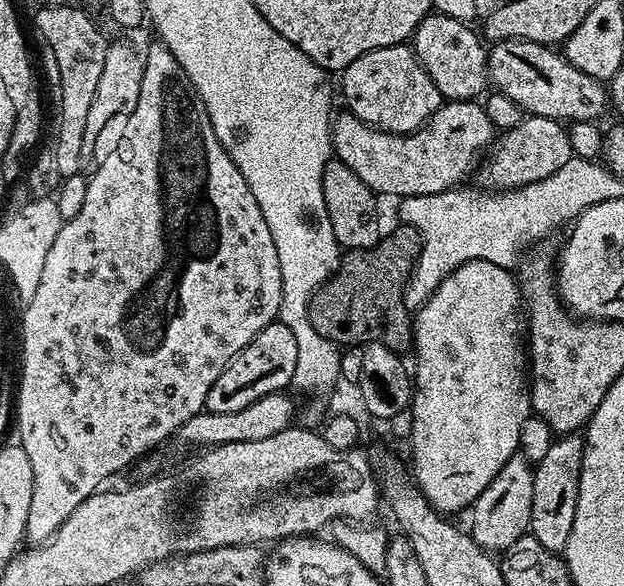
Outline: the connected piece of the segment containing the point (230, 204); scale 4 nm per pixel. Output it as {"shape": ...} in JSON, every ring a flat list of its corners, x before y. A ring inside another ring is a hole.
{"shape":[[155,39,155,42,148,47,147,53,145,49,141,95,137,95,137,107,133,107,133,115,129,115,129,124,125,126,125,135,121,135,121,143,117,143,113,155,109,155,109,159,105,159,105,163,101,163,101,167,97,167,97,171,90,174,87,190,85,191,85,203,81,203,81,211,77,211,77,215,73,215,73,219,64,221,61,231,57,231,57,239,53,239,53,247,49,247,49,255,45,255,45,268,41,270,41,283,37,283,37,295,33,295,33,299,26,302,24,308,27,310,23,313,23,378,19,381,19,438,17,438,17,444,19,448,25,451,25,455,29,455,29,463,33,467,33,483,35,484,33,500,29,502,26,540,32,546,42,545,50,541,51,536,61,527,61,523,65,523,65,519,69,519,69,515,73,515,73,511,77,511,77,507,81,507,81,503,85,503,85,499,89,499,94,493,100,492,102,485,99,484,102,481,107,481,114,473,129,468,142,453,157,448,166,437,174,438,181,426,189,419,193,419,193,415,204,412,209,387,213,387,213,383,217,383,217,375,221,375,221,371,225,371,225,367,229,367,231,360,266,325,271,324,278,318,280,307,281,267,277,259,277,247,273,247,273,235,269,235,269,227,265,223,265,215,261,215,261,207,257,207,257,199,253,195,253,191,249,191,249,183,245,183,245,179,239,173,239,168,235,166,233,159,229,159,229,155,224,149,220,149,219,140,213,131,213,123,209,123,209,115,205,111,203,101,191,85,191,80,185,75,181,63,177,63,173,51,169,51,169,47,163,44,162,40]]}

